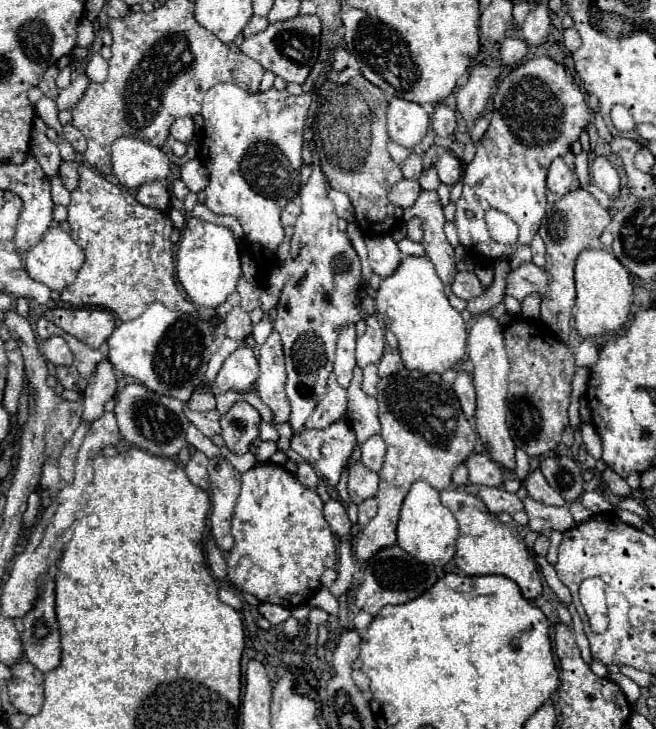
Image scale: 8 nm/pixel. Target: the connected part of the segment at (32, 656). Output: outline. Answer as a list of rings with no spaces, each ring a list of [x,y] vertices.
[[[52,579],[44,583],[40,603],[24,617],[24,651],[26,659],[42,673],[52,671],[60,663],[60,633],[54,613],[54,585]]]

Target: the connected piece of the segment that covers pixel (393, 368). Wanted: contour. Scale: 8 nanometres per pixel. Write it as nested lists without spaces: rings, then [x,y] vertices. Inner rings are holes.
[[[396,351],[386,353],[386,355],[380,359],[380,363],[378,363],[378,373],[380,373],[380,377],[388,377],[388,375],[396,373],[398,369],[400,369],[400,357],[398,357]]]

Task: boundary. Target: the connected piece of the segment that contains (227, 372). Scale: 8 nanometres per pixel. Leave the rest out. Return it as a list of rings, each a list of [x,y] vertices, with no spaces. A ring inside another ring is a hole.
[[[238,347],[234,353],[230,353],[212,383],[210,391],[214,395],[226,393],[226,391],[248,391],[248,387],[258,377],[258,363],[250,347]]]

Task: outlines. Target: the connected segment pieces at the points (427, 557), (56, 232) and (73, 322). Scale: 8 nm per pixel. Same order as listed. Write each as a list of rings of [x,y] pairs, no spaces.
[[[416,481],[402,505],[398,521],[398,545],[420,561],[446,565],[454,557],[456,539],[458,539],[458,521],[440,503],[438,491],[434,491],[426,481]]]
[[[58,225],[48,227],[44,237],[26,251],[24,267],[34,281],[48,285],[54,291],[68,287],[84,263],[84,251],[76,245],[70,233]]]
[[[54,307],[46,311],[46,319],[90,349],[104,349],[108,337],[116,329],[114,313],[100,307]]]

